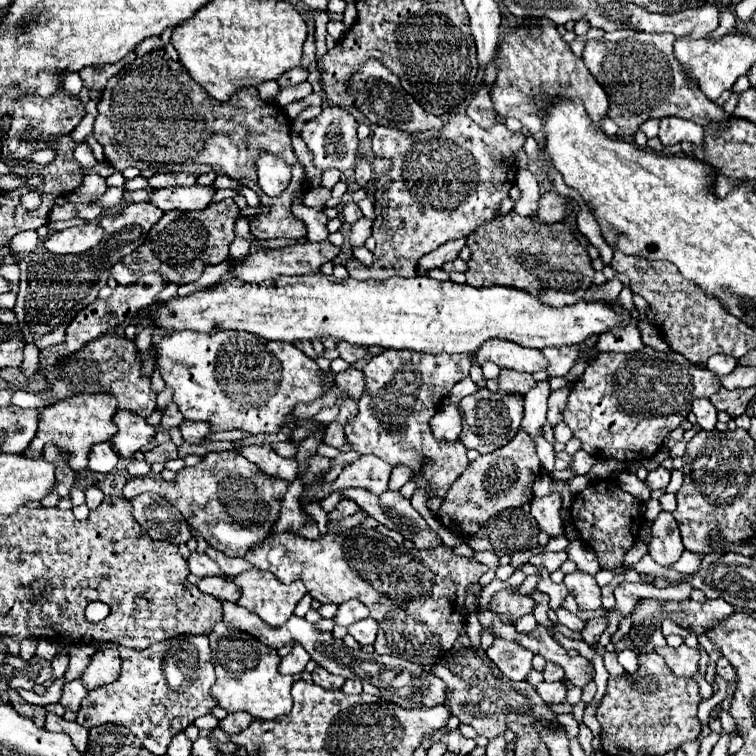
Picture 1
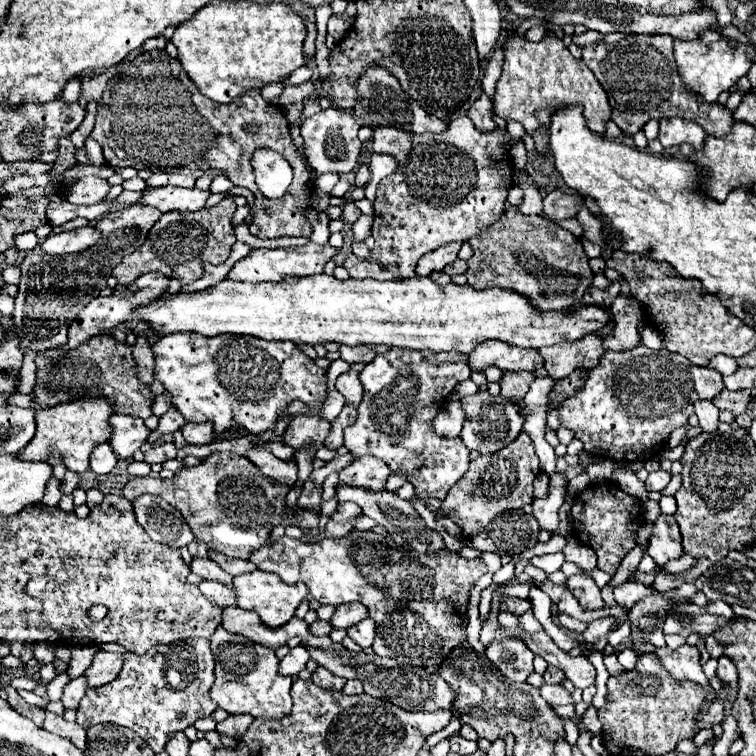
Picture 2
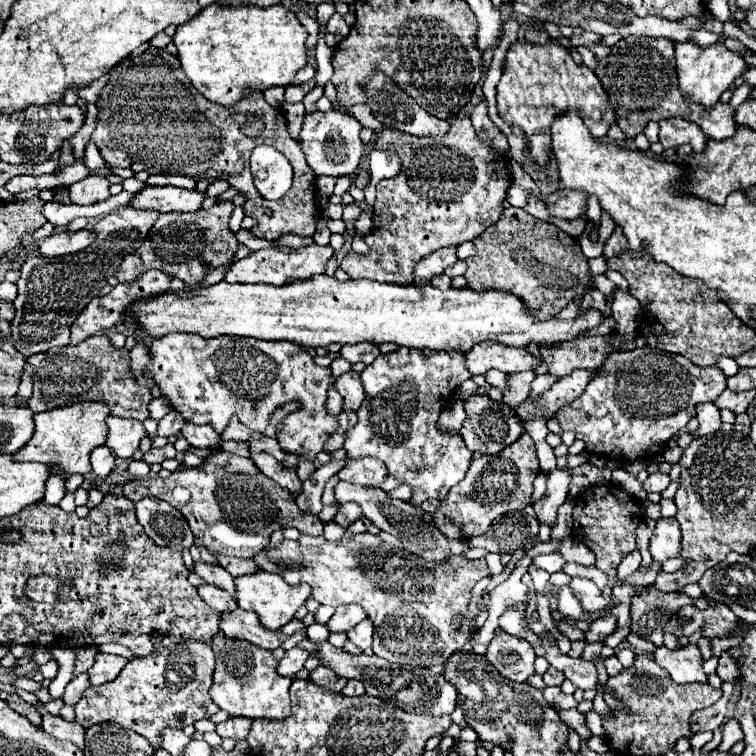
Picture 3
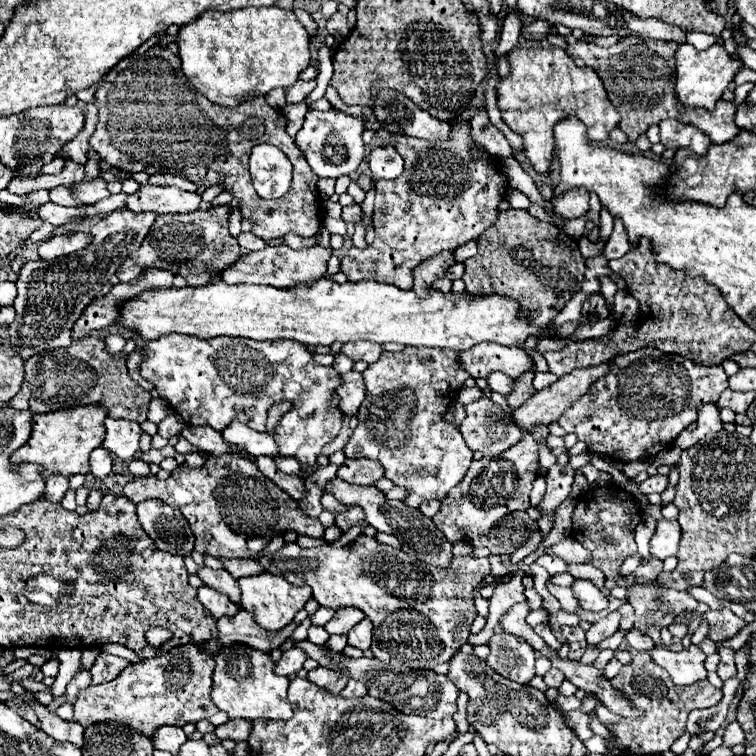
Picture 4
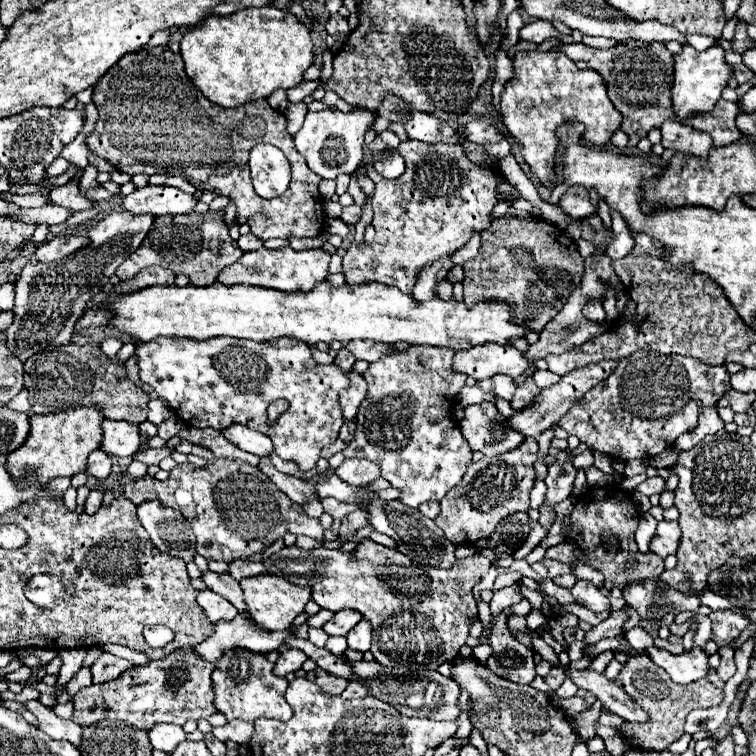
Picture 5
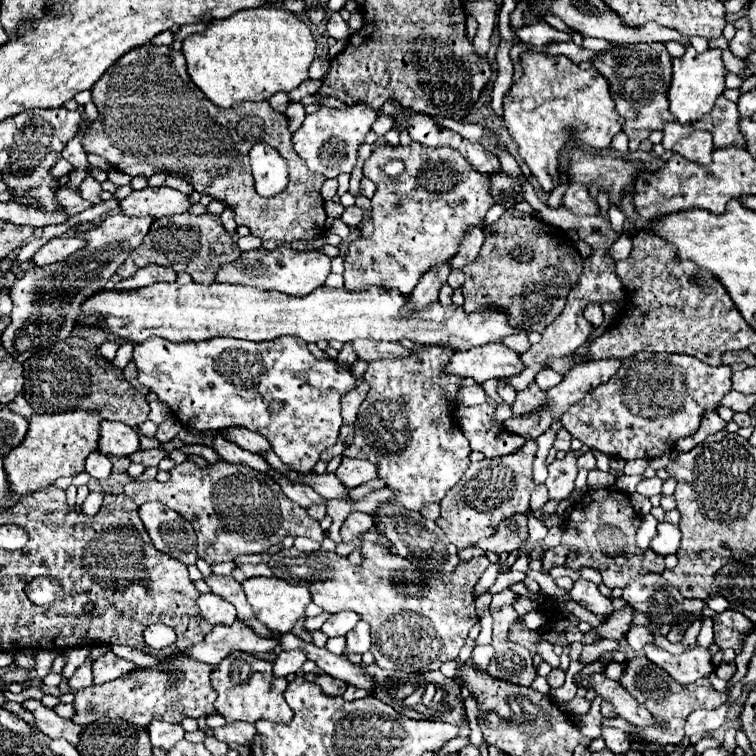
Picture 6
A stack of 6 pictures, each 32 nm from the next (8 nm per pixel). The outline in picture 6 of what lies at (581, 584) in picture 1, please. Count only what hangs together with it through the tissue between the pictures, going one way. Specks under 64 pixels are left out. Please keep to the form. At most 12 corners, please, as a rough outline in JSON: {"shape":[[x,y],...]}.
{"shape":[[576,580],[572,600],[594,614],[614,612],[596,584]]}

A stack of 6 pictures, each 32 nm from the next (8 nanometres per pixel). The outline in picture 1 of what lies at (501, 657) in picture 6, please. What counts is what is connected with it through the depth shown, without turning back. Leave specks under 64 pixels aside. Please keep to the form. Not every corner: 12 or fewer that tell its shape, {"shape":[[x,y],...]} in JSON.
{"shape":[[496,638],[486,654],[510,680],[532,670],[534,654]]}

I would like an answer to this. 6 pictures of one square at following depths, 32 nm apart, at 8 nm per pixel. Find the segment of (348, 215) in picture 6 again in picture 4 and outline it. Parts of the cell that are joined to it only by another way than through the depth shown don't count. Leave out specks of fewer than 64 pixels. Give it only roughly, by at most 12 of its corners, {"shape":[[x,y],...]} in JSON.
{"shape":[[358,204],[342,210],[344,222],[356,224],[362,218]]}

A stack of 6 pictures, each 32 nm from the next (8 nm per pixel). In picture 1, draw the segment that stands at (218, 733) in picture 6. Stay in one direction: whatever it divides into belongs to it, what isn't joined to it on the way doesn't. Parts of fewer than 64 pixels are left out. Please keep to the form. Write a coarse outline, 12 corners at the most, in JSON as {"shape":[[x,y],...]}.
{"shape":[[230,712],[220,720],[228,734],[242,732],[254,722],[248,712]]}

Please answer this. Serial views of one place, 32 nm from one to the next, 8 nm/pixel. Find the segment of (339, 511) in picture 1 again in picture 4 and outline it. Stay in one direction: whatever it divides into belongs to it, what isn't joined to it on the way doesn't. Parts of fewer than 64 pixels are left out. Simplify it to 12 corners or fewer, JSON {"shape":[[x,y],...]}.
{"shape":[[348,506],[336,516],[336,524],[346,532],[350,526],[362,522],[360,506]]}

